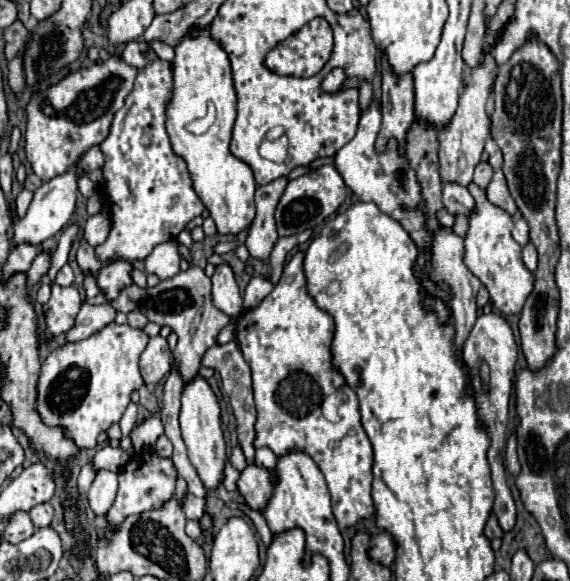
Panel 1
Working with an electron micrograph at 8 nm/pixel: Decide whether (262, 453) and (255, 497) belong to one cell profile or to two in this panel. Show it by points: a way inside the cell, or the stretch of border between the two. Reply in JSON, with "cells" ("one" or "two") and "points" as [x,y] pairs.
{"cells":"two","points":[[255,463],[257,466],[265,468],[265,470],[268,470],[271,473],[271,484],[274,487]]}

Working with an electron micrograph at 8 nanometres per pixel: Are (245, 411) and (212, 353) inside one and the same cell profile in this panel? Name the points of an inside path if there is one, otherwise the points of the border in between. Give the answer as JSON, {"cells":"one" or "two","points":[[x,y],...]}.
{"cells":"one","points":[[238,381]]}

